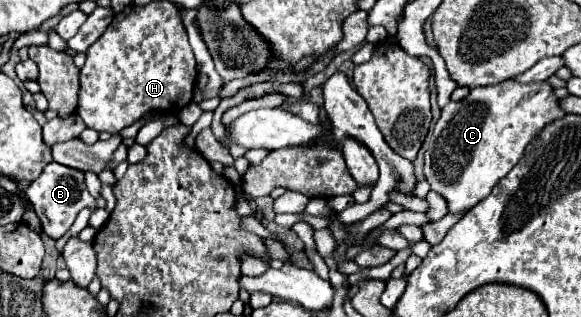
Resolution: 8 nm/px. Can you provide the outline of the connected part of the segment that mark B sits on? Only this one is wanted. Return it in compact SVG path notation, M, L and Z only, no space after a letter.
M56 161L48 163L44 167L44 171L40 173L40 177L34 179L24 189L24 195L34 205L34 211L38 215L40 223L42 223L42 229L44 229L44 233L50 239L60 239L70 229L70 225L74 223L78 211L82 211L84 207L88 207L90 211L96 211L96 199L86 189L84 173L80 173L76 169L70 169L70 167L64 167L64 165L56 163Z

